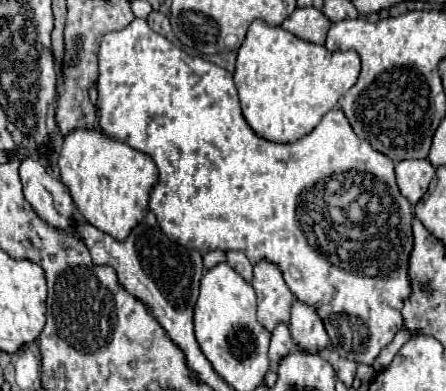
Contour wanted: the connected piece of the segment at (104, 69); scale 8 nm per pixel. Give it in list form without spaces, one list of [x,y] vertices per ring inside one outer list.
[[[135,19],[125,29],[111,31],[103,37],[101,49],[99,49],[97,91],[99,91],[97,107],[99,107],[99,113],[101,113],[99,127],[103,129],[103,133],[107,133],[109,137],[119,139],[123,143],[129,143],[137,151],[147,153],[159,169],[159,181],[155,183],[155,187],[151,191],[149,209],[155,213],[157,223],[167,237],[171,237],[179,245],[197,249],[201,255],[205,255],[207,251],[213,251],[213,249],[223,249],[223,251],[235,249],[235,251],[243,251],[253,265],[261,259],[269,259],[269,261],[277,263],[279,269],[283,271],[285,283],[291,289],[291,293],[299,301],[317,309],[317,313],[321,315],[321,319],[325,323],[325,329],[331,337],[331,345],[339,351],[339,355],[349,359],[349,361],[355,361],[355,363],[373,365],[379,351],[393,341],[395,333],[403,325],[401,307],[403,307],[403,301],[411,293],[409,277],[407,277],[407,261],[409,261],[409,253],[411,253],[411,247],[413,247],[413,233],[411,233],[413,215],[411,215],[409,201],[397,189],[395,173],[393,173],[393,161],[389,161],[389,157],[385,157],[383,153],[377,153],[377,149],[373,149],[373,145],[369,145],[369,141],[361,141],[361,137],[357,137],[353,133],[353,129],[351,129],[345,113],[341,113],[341,109],[329,111],[309,135],[305,135],[303,139],[299,139],[295,143],[267,141],[267,139],[259,137],[247,125],[247,121],[241,113],[241,105],[239,105],[237,89],[235,89],[235,83],[233,83],[233,75],[229,71],[225,71],[223,67],[215,65],[215,63],[209,63],[201,57],[187,55],[181,47],[173,45],[163,35],[151,31],[151,27],[147,25],[145,19]]]

